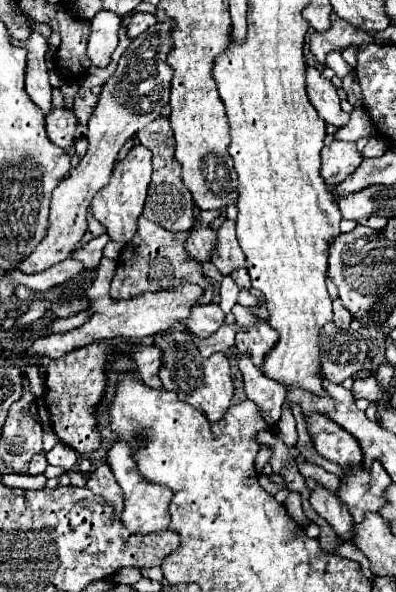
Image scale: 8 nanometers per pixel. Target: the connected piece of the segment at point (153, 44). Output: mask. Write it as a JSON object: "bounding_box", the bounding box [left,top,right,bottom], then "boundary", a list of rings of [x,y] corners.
{"bounding_box":[17,19,173,273],"boundary":[[[173,19],[155,21],[149,31],[145,31],[141,37],[133,39],[131,45],[125,49],[125,53],[119,59],[119,67],[115,75],[103,85],[103,91],[99,95],[99,103],[89,119],[89,149],[85,157],[79,161],[79,165],[69,171],[69,175],[55,187],[53,201],[51,201],[51,215],[49,215],[49,231],[41,245],[23,261],[17,265],[17,269],[25,273],[37,273],[43,271],[63,259],[69,257],[73,247],[81,241],[81,237],[87,231],[87,207],[93,199],[93,195],[105,187],[111,179],[111,171],[117,163],[117,153],[125,145],[129,137],[133,137],[139,129],[143,129],[147,123],[151,123],[161,107],[169,101],[171,91],[171,79],[173,69],[167,65],[167,55],[171,51],[171,33],[173,33]]]}

